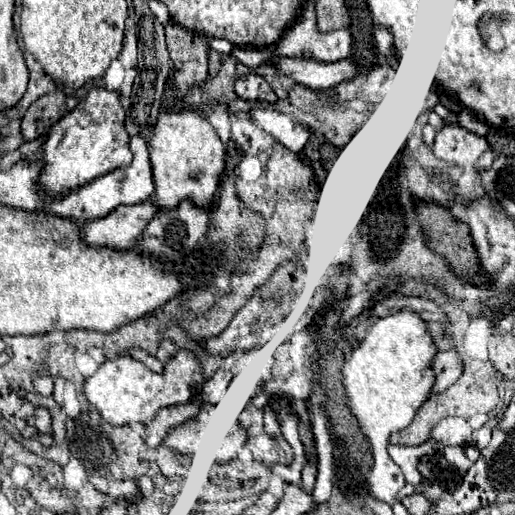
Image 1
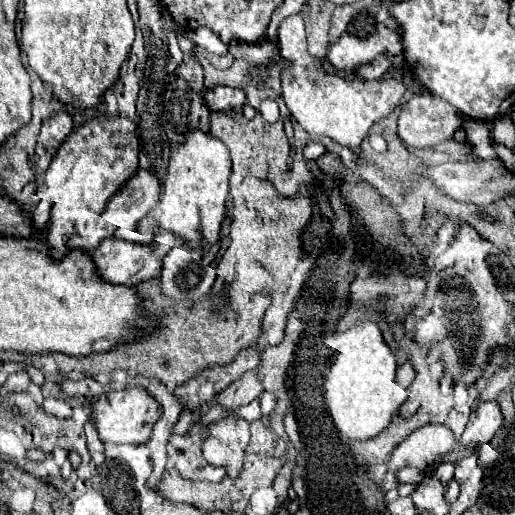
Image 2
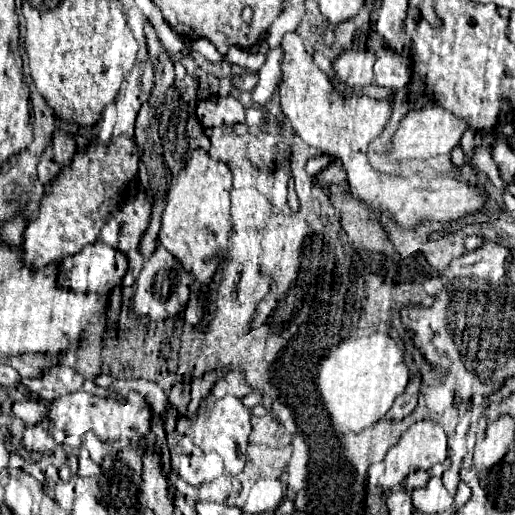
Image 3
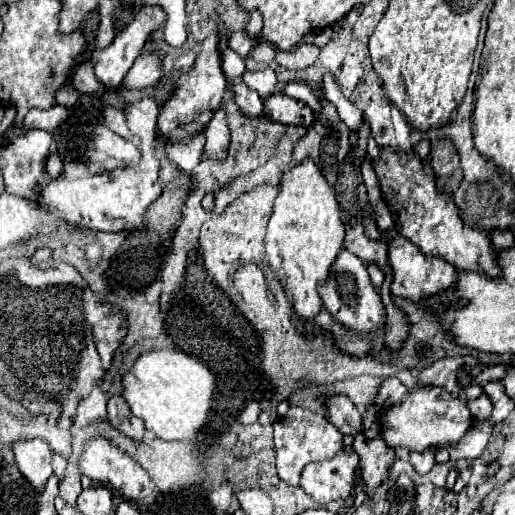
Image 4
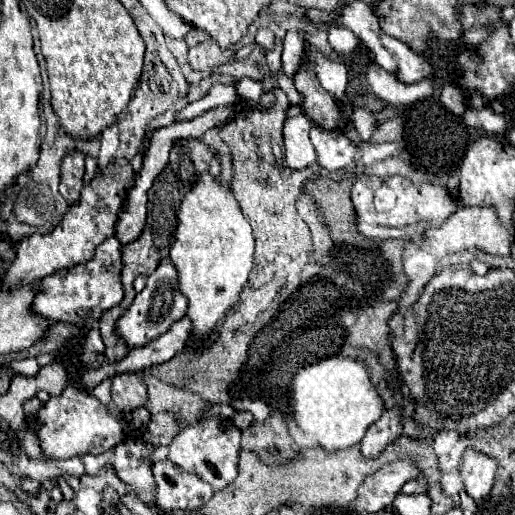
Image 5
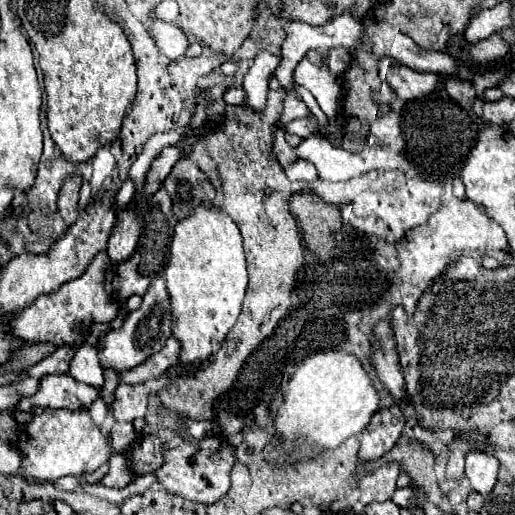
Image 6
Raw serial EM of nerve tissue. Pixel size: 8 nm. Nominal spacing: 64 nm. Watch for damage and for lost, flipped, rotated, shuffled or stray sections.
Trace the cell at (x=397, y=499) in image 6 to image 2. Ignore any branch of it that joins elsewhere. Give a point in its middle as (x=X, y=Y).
(x=429, y=497)

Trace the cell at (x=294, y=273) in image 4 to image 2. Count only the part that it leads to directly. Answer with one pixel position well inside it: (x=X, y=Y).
(x=198, y=183)

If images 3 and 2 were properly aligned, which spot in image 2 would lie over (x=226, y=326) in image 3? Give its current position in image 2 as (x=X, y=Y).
(x=244, y=326)

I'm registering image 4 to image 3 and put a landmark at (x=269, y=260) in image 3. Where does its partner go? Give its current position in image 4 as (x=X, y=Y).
(x=236, y=255)

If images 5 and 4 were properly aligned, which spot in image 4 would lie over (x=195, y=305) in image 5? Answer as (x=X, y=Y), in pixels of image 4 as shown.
(x=319, y=305)

